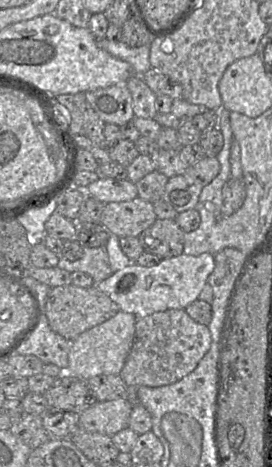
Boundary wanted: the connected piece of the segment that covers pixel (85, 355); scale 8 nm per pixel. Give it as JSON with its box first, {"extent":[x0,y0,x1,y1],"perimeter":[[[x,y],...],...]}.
{"extent":[64,310,137,380],"perimeter":[[[119,310],[105,322],[83,332],[70,342],[68,369],[64,373],[83,380],[97,375],[119,375],[134,339],[136,321],[137,317],[132,313]]]}

